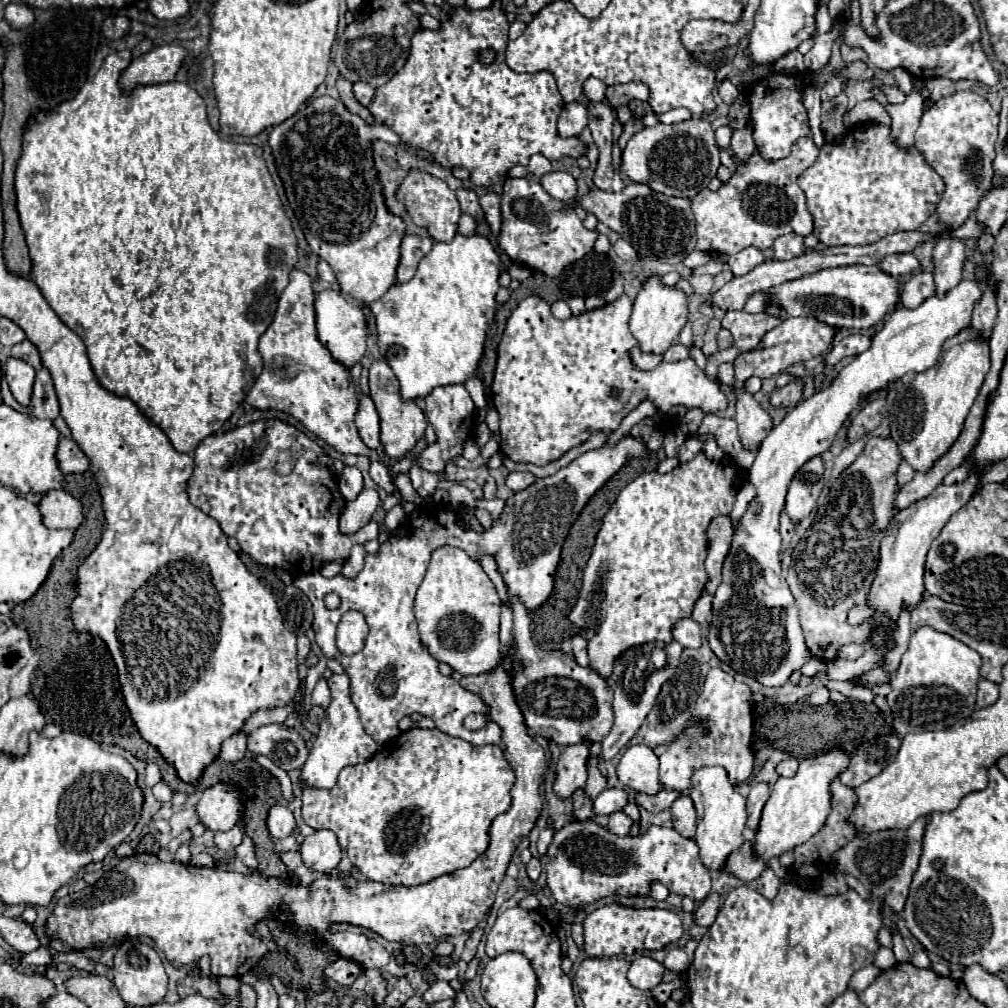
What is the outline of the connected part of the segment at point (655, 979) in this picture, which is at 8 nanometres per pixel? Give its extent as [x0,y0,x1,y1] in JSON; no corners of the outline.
[628,957,666,989]

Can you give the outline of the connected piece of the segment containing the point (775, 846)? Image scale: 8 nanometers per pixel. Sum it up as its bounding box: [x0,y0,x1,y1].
[752,749,848,863]

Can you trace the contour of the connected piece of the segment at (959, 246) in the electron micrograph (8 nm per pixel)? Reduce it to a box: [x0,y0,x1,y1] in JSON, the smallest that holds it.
[934,231,964,297]

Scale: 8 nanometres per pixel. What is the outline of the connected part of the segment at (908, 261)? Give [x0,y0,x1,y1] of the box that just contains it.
[878,253,920,275]

